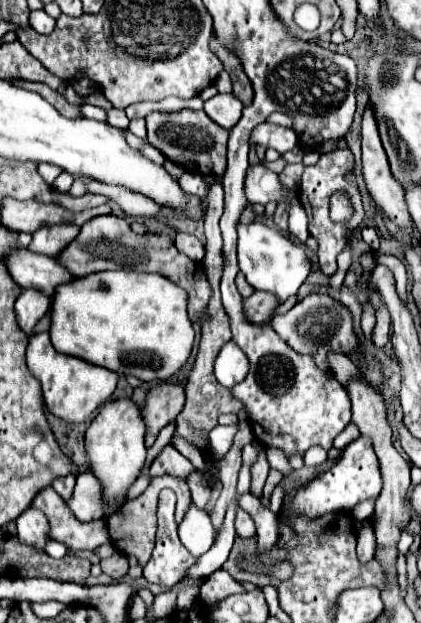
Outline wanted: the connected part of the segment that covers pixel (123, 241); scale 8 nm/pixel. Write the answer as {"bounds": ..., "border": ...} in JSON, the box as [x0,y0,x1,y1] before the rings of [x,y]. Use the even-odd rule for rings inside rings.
{"bounds":[57,216,211,324],"border":[[[97,216],[81,226],[79,236],[59,254],[57,258],[75,278],[83,278],[93,272],[103,270],[137,270],[137,272],[157,272],[177,286],[185,288],[189,294],[189,318],[203,324],[207,320],[207,302],[211,298],[211,286],[207,274],[199,262],[193,262],[185,254],[177,252],[173,240],[167,234],[135,234],[131,226],[115,216]]]}

